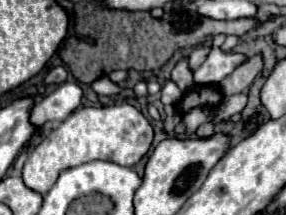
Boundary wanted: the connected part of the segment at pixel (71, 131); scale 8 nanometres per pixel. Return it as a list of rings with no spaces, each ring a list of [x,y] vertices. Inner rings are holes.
[[[127,102],[80,107],[71,116],[67,116],[55,130],[51,130],[43,138],[43,142],[29,154],[23,166],[23,182],[31,190],[47,194],[63,170],[93,160],[109,160],[121,166],[133,166],[149,152],[151,142],[153,128],[149,120]]]

